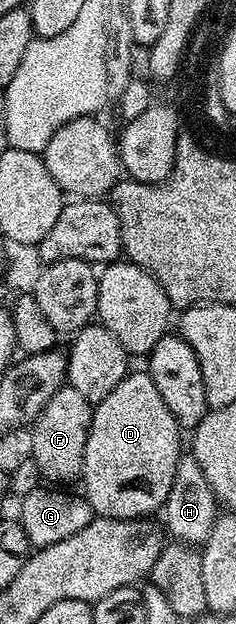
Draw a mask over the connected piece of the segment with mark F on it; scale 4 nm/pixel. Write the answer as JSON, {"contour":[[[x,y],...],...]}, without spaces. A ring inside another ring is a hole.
{"contour":[[[69,384],[61,386],[51,399],[47,399],[47,407],[33,422],[31,432],[33,432],[33,450],[31,456],[35,463],[39,463],[39,471],[46,482],[56,483],[65,487],[68,481],[82,480],[83,455],[87,447],[87,435],[91,427],[94,406],[75,387]]]}

